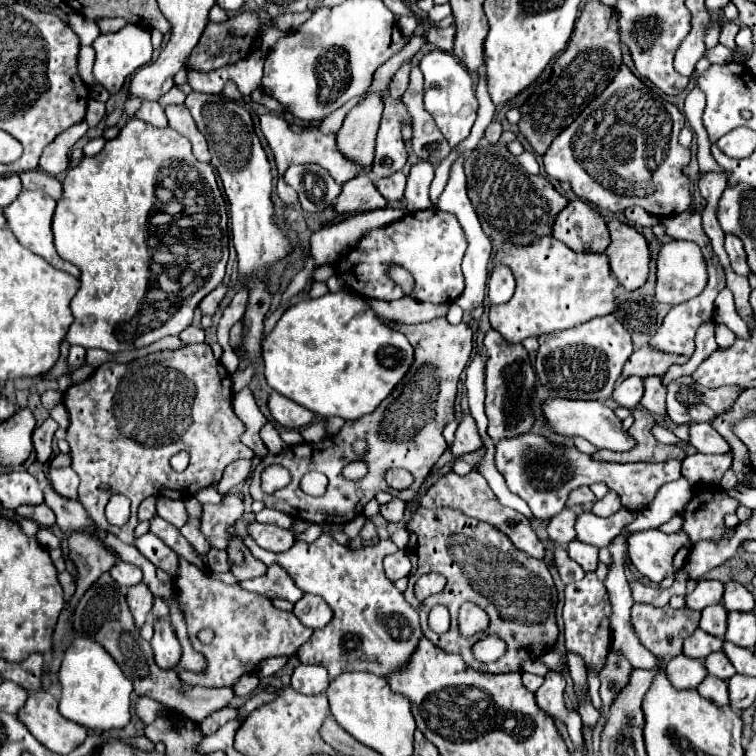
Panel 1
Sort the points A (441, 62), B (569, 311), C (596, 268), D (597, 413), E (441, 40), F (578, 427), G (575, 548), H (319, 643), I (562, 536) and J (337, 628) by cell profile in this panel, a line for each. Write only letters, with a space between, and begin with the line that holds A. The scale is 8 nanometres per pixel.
A
B C
D F
E
G
H J
I

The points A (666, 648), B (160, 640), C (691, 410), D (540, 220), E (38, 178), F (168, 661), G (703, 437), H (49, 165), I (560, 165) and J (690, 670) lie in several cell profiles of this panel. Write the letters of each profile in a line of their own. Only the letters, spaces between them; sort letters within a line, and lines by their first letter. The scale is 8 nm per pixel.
A
B F
C
D
E
G
H
I
J

